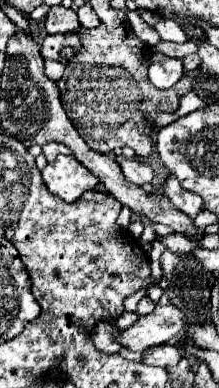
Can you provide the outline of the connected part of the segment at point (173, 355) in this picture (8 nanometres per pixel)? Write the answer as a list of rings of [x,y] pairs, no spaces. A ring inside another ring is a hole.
[[[165,343],[165,345],[161,345],[161,347],[151,349],[151,351],[143,357],[143,363],[169,369],[169,367],[175,367],[175,365],[181,361],[181,357],[183,357],[183,353],[181,353],[179,347]]]

